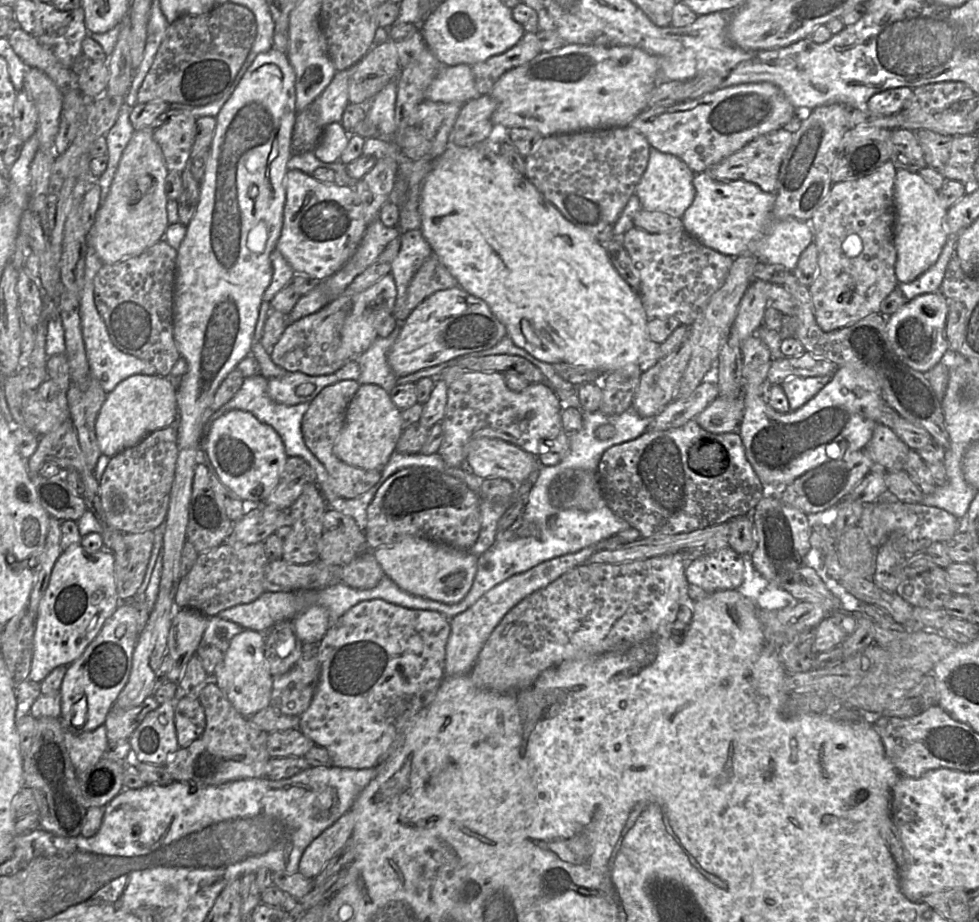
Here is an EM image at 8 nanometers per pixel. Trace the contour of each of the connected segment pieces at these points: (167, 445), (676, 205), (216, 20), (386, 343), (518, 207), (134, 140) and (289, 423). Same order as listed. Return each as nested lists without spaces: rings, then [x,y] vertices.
[[[176,426],[156,430],[138,444],[110,458],[99,480],[101,505],[108,527],[121,532],[140,533],[154,530],[165,520],[178,458]]]
[[[651,147],[647,167],[636,185],[634,194],[639,198],[642,209],[681,218],[695,198],[694,174],[678,157]]]
[[[230,2],[201,15],[180,17],[168,27],[153,65],[138,90],[137,104],[161,100],[203,106],[219,100],[232,86],[252,48],[256,32],[254,14]]]
[[[398,320],[388,337],[377,337],[371,346],[357,358],[360,367],[359,384],[375,384],[390,393],[398,385],[398,376],[388,364],[387,355],[399,336],[404,321]]]
[[[490,140],[487,144],[477,144],[470,147],[448,143],[445,152],[426,175],[419,204],[420,230],[430,245],[432,253],[438,256],[457,280],[460,288],[480,298],[488,305],[491,312],[506,328],[507,336],[512,342],[537,360],[552,365],[564,362],[603,374],[609,374],[630,364],[637,364],[644,371],[645,354],[650,348],[651,340],[647,331],[649,318],[639,293],[620,276],[611,263],[604,245],[587,231],[568,221],[523,174],[517,172],[508,160],[494,149],[494,146],[494,140]]]
[[[153,128],[134,131],[120,159],[106,200],[100,206],[96,219],[88,232],[87,244],[91,246],[103,264],[114,264],[135,257],[163,239],[169,226],[167,218],[168,197],[165,180],[169,173],[162,150],[153,138]]]
[[[260,373],[246,377],[240,390],[233,396],[233,398],[210,417],[210,425],[217,418],[221,417],[230,410],[238,409],[251,412],[258,420],[273,427],[280,435],[285,451],[288,457],[301,457],[307,461],[316,473],[315,483],[319,489],[327,490],[330,488],[330,478],[324,465],[313,455],[313,453],[306,446],[302,431],[301,422],[302,418],[309,408],[310,403],[304,402],[296,405],[285,405],[274,401],[267,392],[268,379]]]

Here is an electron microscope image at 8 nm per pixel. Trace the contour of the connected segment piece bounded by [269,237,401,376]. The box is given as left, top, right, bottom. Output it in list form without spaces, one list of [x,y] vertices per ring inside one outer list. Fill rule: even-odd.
[[[400,237],[393,239],[377,260],[358,275],[337,298],[330,301],[320,311],[287,325],[278,342],[269,350],[273,363],[288,372],[320,376],[332,374],[346,363],[355,360],[353,347],[342,341],[342,330],[351,309],[352,300],[357,294],[365,291],[380,278],[390,273],[392,262],[399,253],[400,245]]]

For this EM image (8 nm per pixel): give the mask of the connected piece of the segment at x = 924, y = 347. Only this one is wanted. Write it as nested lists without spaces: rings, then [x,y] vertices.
[[[940,291],[908,300],[895,313],[887,316],[886,335],[889,348],[902,363],[925,374],[948,353],[947,313],[948,300]]]

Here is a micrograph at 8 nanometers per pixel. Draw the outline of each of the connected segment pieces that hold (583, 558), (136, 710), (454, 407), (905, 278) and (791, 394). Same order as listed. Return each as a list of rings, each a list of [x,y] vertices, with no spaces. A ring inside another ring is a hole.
[[[588,547],[573,554],[545,561],[527,572],[514,575],[485,593],[469,609],[450,619],[451,631],[446,646],[445,676],[470,674],[486,641],[512,608],[531,594],[546,588],[562,575],[585,564],[592,555],[600,551]]]
[[[148,696],[140,705],[129,709],[114,705],[104,723],[109,743],[128,740],[145,716],[159,706],[154,696]]]
[[[464,372],[448,388],[448,400],[444,417],[441,421],[443,441],[438,453],[451,467],[466,467],[465,447],[473,439],[501,439],[520,447],[538,457],[542,450],[561,432],[563,406],[555,392],[546,383],[531,383],[523,391],[510,390],[500,372]]]
[[[897,169],[894,184],[894,245],[897,252],[895,275],[899,283],[908,283],[918,278],[938,259],[948,238],[945,220],[949,207],[945,207],[941,201],[939,191],[924,181],[918,172],[907,169]]]
[[[831,376],[790,377],[782,384],[787,396],[790,411],[801,408],[830,381]]]

